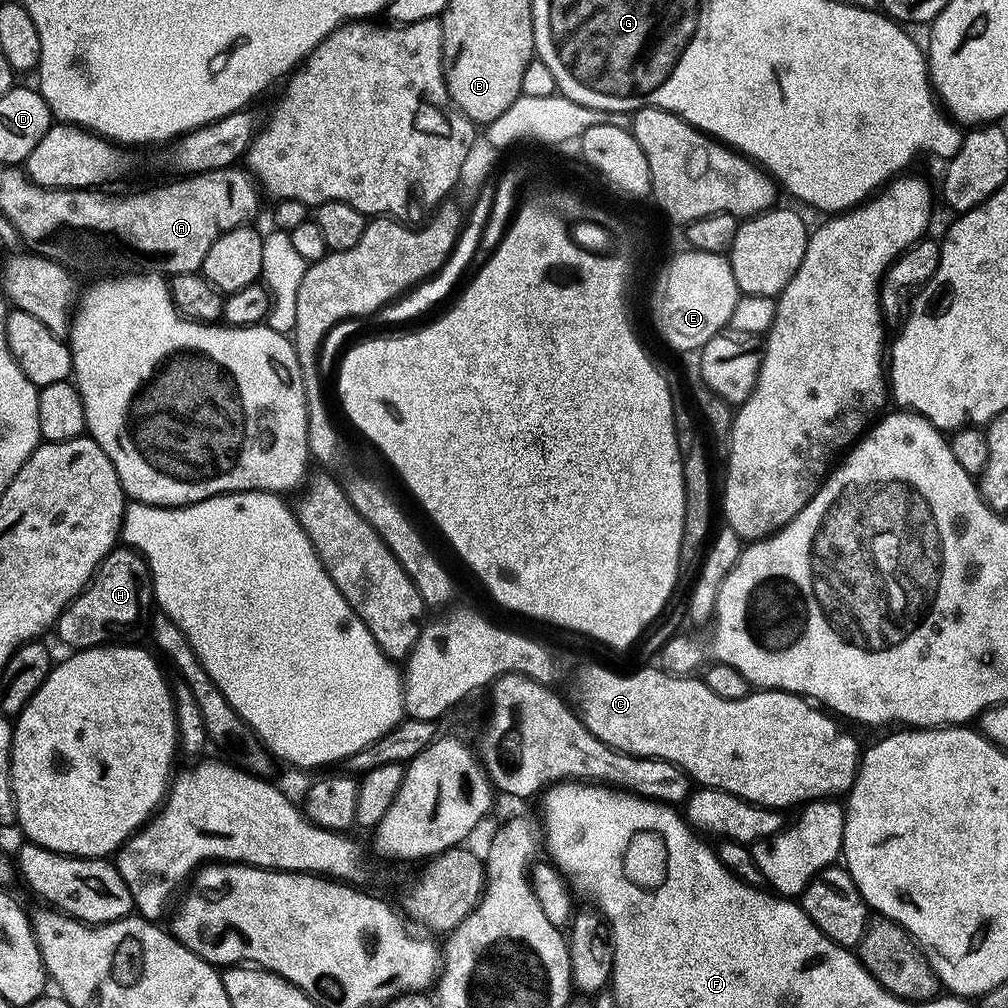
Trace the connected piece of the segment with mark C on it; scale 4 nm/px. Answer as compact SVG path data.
M591 671L584 677L584 707L578 710L578 715L586 726L586 730L590 730L590 734L594 734L594 738L606 742L606 746L619 752L625 752L628 756L641 756L676 764L682 771L687 772L697 785L726 791L740 800L760 808L785 810L784 808L792 808L795 804L804 806L809 802L824 802L829 798L840 798L852 791L860 774L862 747L860 748L859 742L850 733L843 732L835 724L837 721L827 711L813 706L805 697L797 696L795 692L779 690L756 690L753 691L753 696L748 696L745 700L727 700L726 697L719 696L714 689L707 688L702 681L696 679L700 678L685 678L681 675L670 677L667 674L657 675L656 672L645 671L636 672L631 680L619 680L615 676L609 676L607 672Z

